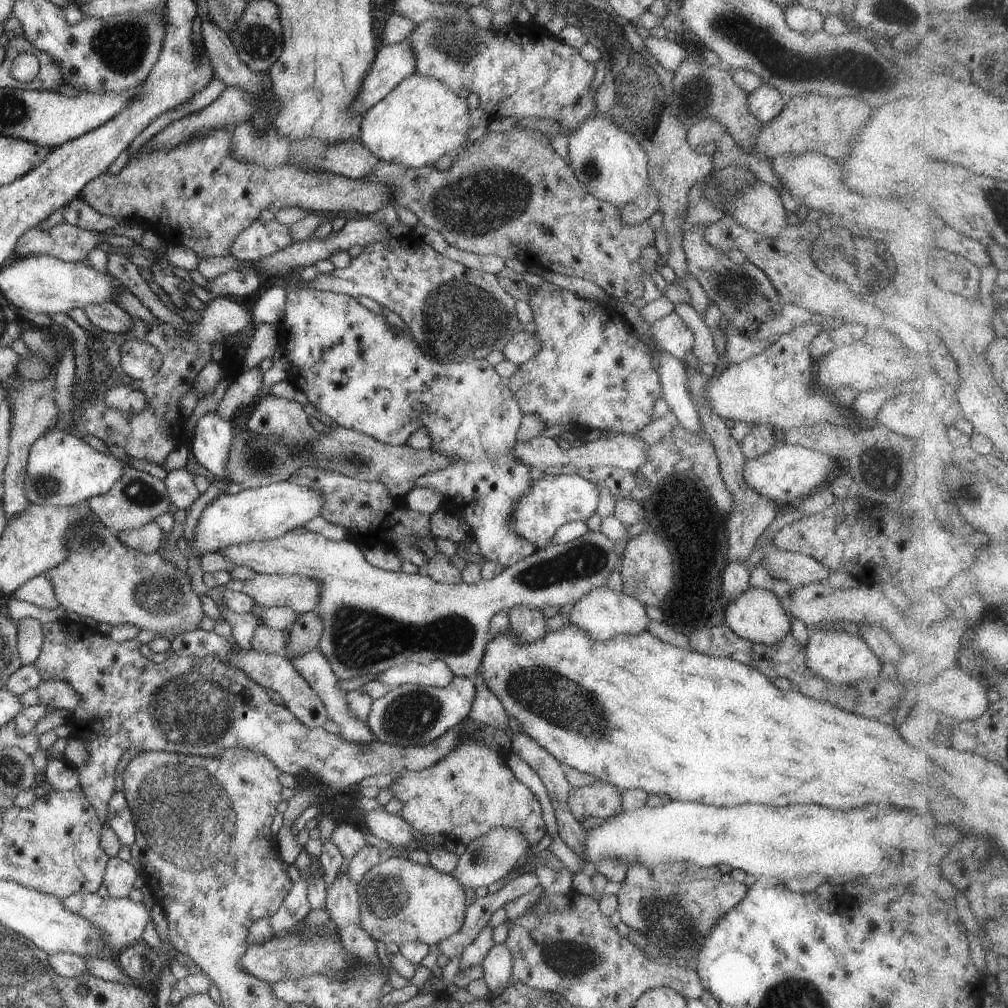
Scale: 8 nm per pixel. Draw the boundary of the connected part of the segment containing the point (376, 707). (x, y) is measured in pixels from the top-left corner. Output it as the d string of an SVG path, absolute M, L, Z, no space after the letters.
M454 676L444 688L404 683L373 700L366 724L370 726L376 741L403 747L424 746L468 719L475 696L473 677Z

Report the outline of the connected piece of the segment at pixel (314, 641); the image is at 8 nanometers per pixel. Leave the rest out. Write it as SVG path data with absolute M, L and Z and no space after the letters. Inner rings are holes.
M316 612L298 614L298 619L290 628L289 639L282 655L290 661L300 654L314 650L323 634L324 624Z

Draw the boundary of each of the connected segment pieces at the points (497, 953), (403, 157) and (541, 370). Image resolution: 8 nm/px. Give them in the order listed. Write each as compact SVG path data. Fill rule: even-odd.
M505 943L494 944L483 960L484 982L490 992L504 992L510 986L510 978L513 978L512 952Z
M413 73L364 113L359 140L384 162L396 162L406 168L434 166L442 156L448 154L454 159L466 148L469 115L467 98L460 98L437 78Z
M547 281L534 287L527 304L536 324L533 334L542 342L541 349L530 360L518 364L518 372L506 382L517 396L522 414L534 414L547 427L576 424L589 431L612 430L627 435L654 420L652 408L658 398L664 398L660 374L652 368L652 351L634 333L626 330L626 320L619 311L580 298Z

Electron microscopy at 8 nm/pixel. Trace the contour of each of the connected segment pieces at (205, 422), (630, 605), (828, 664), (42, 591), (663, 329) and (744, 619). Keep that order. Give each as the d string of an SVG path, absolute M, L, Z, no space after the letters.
M209 411L201 417L194 429L190 452L196 460L218 478L228 474L226 462L237 432L234 422L224 420L217 411Z
M602 586L590 590L580 598L576 604L573 604L569 612L570 622L584 630L592 640L608 640L618 634L640 634L646 630L646 626L651 622L646 614L646 608L634 597L628 596L621 592L616 592L612 588Z
M830 625L822 629L813 628L805 645L806 664L814 674L828 682L833 682L837 686L848 686L852 682L876 678L885 667L880 659L870 650L870 647L858 635L853 635L841 627Z
M40 574L27 580L12 592L10 598L29 602L46 610L54 610L60 606L54 589L46 574Z
M676 312L655 320L651 324L652 336L658 342L658 346L672 356L686 361L686 356L695 345L695 334L687 327L685 322Z
M749 587L738 598L727 602L726 625L740 638L770 646L791 632L791 617L776 594L762 588Z

